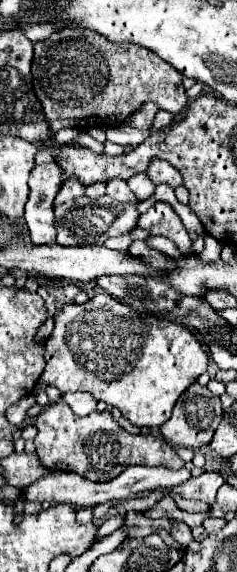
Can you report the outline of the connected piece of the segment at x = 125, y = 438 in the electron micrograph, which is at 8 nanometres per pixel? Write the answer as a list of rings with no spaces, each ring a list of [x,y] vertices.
[[[58,400],[42,410],[42,414],[36,416],[36,428],[38,436],[34,438],[36,454],[40,462],[48,468],[60,468],[66,472],[76,472],[82,478],[88,478],[92,482],[106,482],[116,478],[126,466],[132,464],[146,464],[146,466],[168,466],[172,470],[178,470],[184,466],[184,460],[176,454],[176,450],[164,442],[158,436],[132,436],[124,432],[118,422],[112,420],[110,412],[98,412],[94,410],[88,416],[76,416],[72,408]]]

